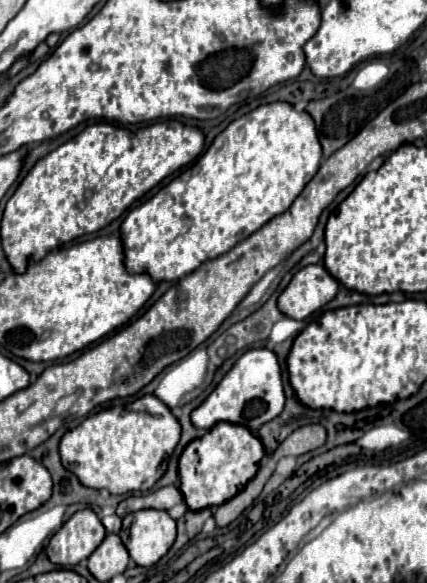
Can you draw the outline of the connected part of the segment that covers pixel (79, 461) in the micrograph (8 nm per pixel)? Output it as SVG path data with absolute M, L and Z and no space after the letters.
M148 394L126 406L114 406L110 410L102 410L86 418L74 430L68 430L60 440L60 456L64 468L74 472L78 480L88 488L96 488L96 490L104 488L110 494L146 492L166 474L168 460L180 442L180 432L182 432L180 422L170 412L170 408L162 404L162 400L158 400L154 394Z

